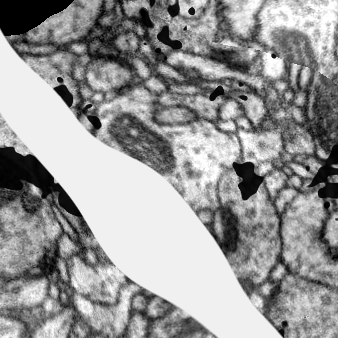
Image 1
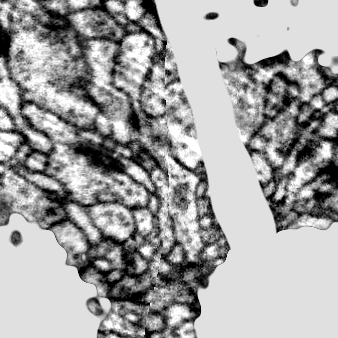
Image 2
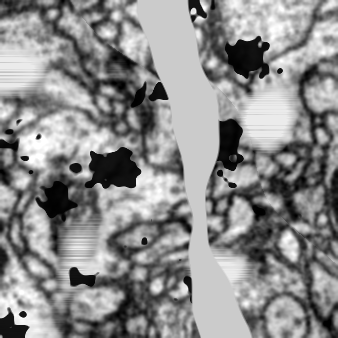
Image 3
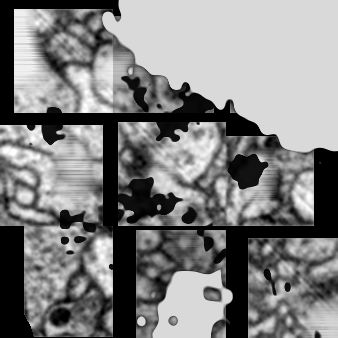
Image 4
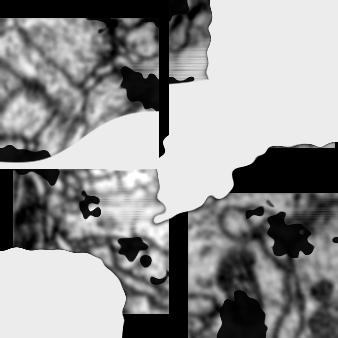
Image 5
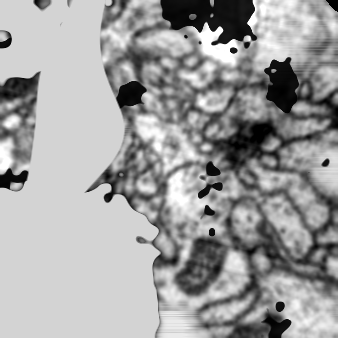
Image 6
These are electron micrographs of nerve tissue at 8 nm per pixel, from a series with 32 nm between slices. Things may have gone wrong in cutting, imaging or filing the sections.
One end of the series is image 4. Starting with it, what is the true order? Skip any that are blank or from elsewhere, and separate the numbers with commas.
4, 2, 6, 5, 1, 3

